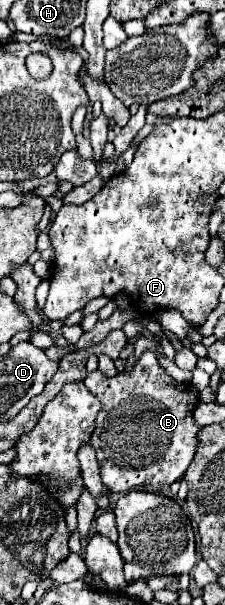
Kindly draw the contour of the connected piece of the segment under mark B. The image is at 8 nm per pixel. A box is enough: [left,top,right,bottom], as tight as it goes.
[83,351,203,495]

